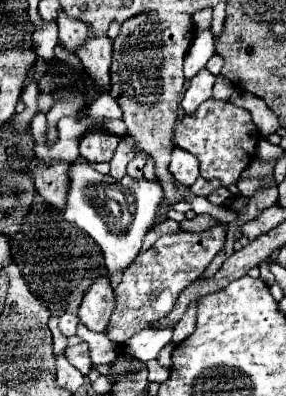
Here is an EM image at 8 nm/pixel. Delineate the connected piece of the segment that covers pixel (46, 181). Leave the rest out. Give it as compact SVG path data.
M34 159L30 163L30 169L34 169L36 193L58 213L62 213L66 207L66 197L70 189L70 177L68 177L70 165L60 161L60 163L54 163L52 167L46 167L38 159Z

